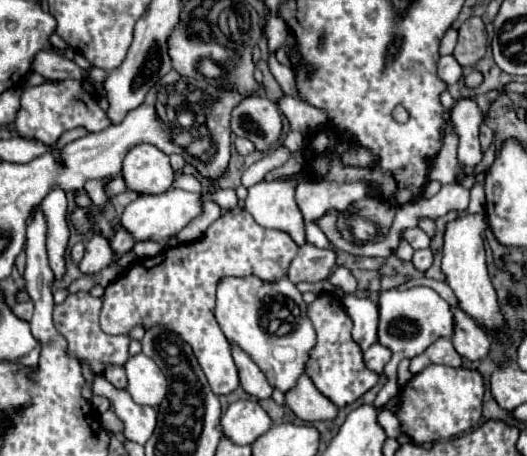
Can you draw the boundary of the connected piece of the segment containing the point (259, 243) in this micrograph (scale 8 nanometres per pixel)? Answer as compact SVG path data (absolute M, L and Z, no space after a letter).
M234 210L234 212L226 212L216 222L212 222L200 240L196 240L192 244L170 246L170 248L162 250L160 254L156 254L152 258L138 258L122 276L118 276L118 280L114 280L106 286L100 326L106 334L128 334L138 324L142 324L144 328L150 328L152 324L162 324L166 328L174 328L174 332L178 332L182 336L182 340L186 340L194 348L194 354L198 356L198 362L210 382L212 392L218 396L230 394L238 388L240 380L238 380L236 364L230 354L230 344L214 318L216 284L222 276L258 276L260 280L266 280L266 282L286 278L290 260L294 260L294 252L298 246L286 232L264 228L264 226L256 224L256 220L250 216L250 212Z

